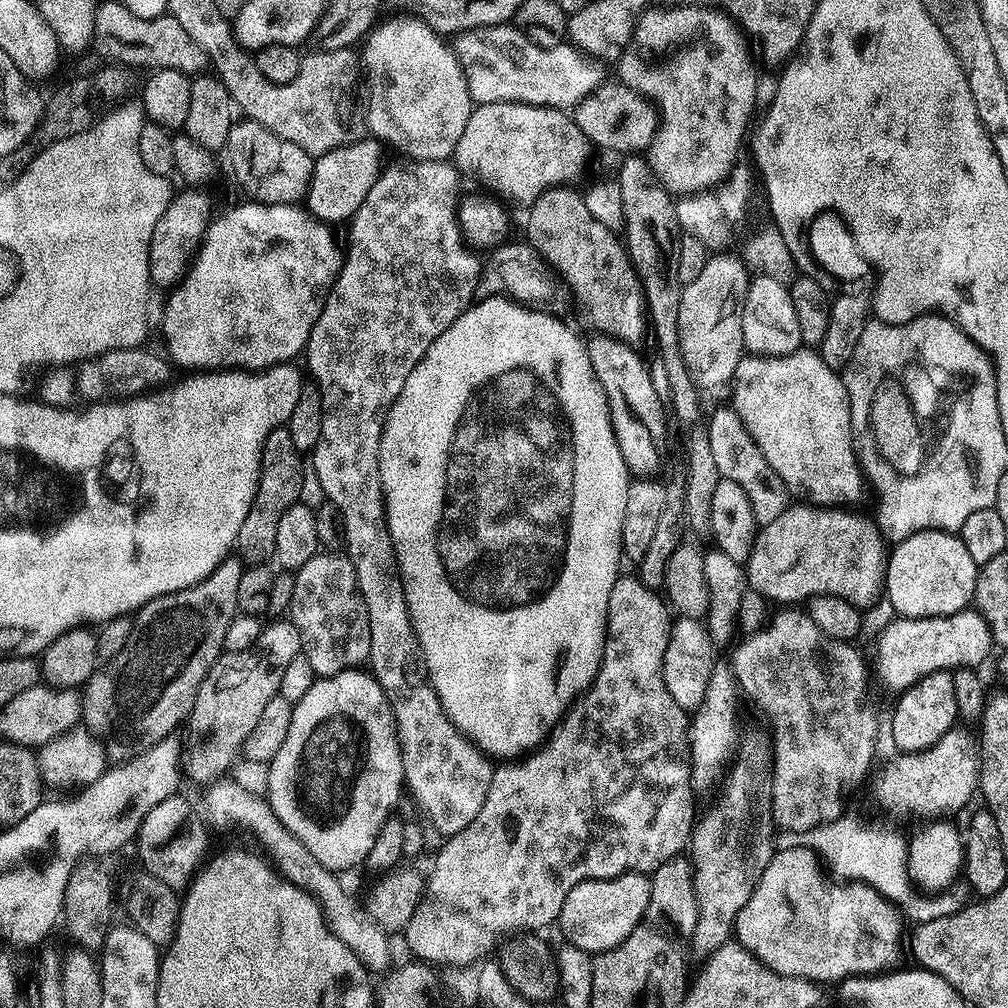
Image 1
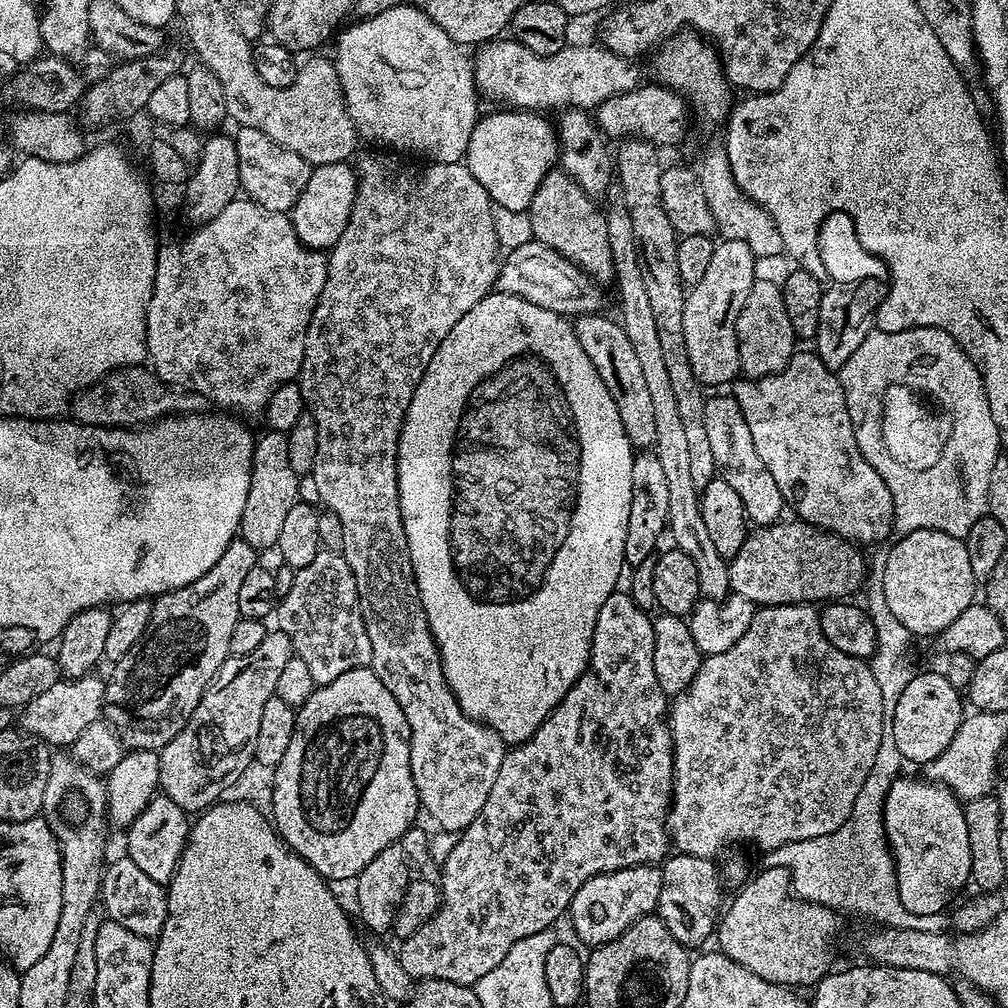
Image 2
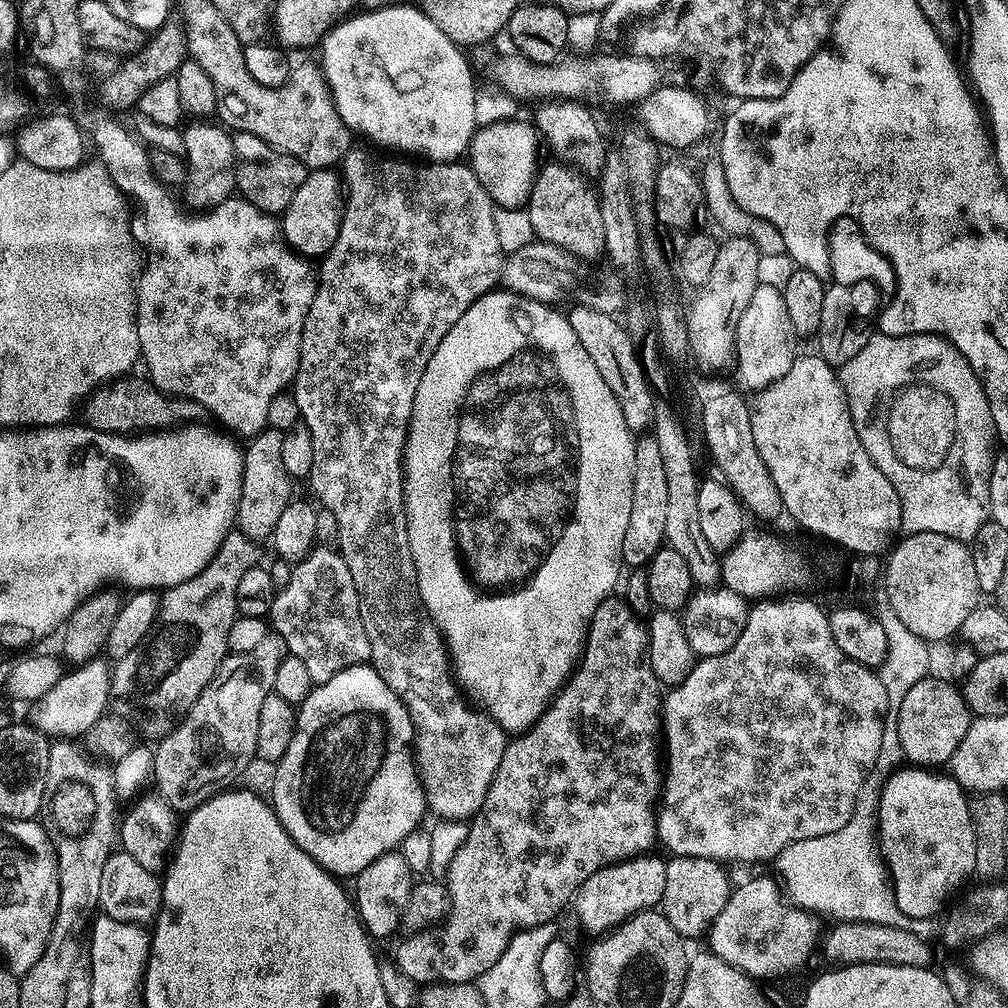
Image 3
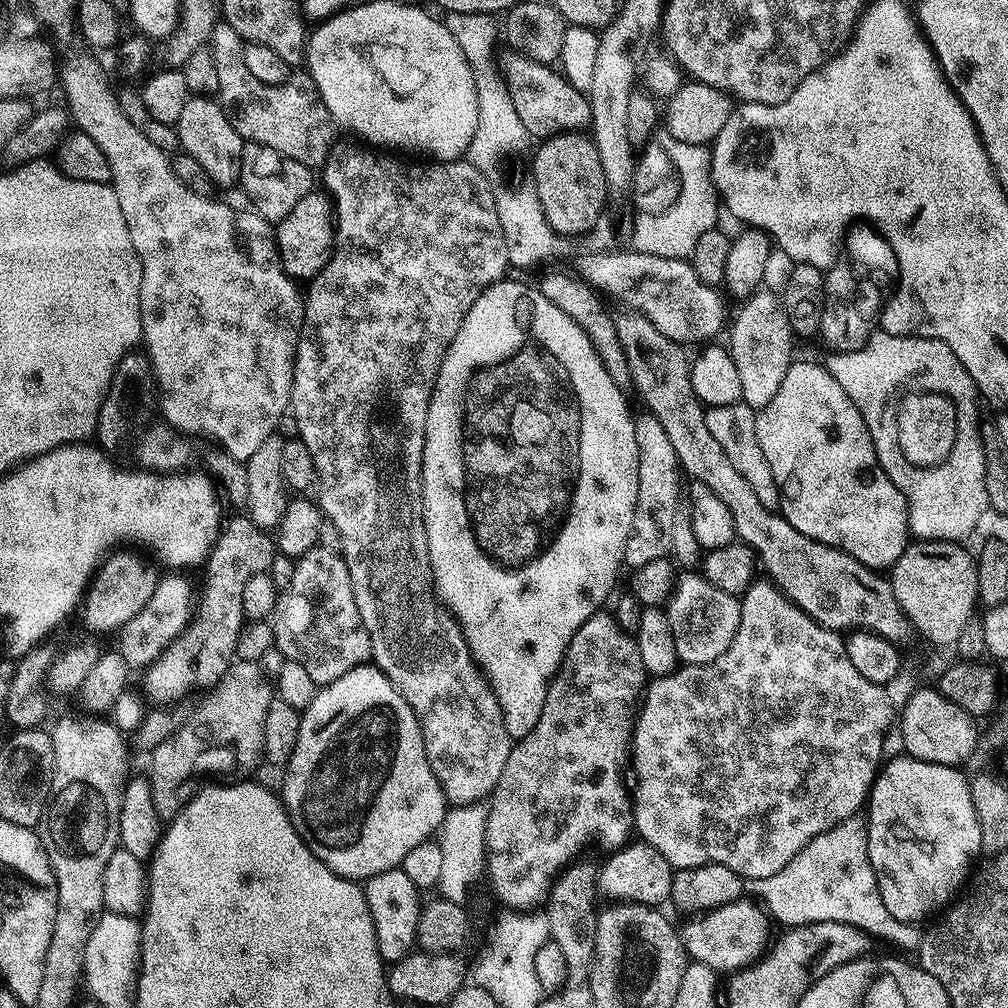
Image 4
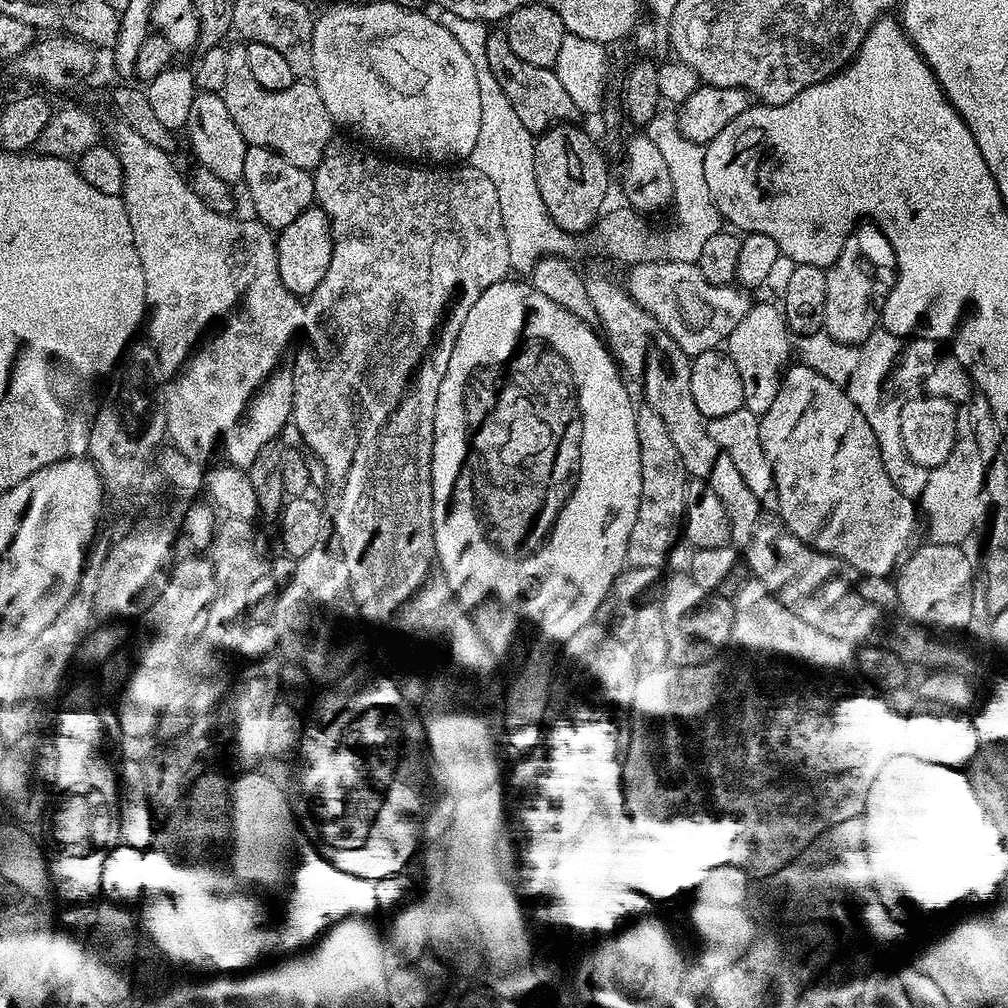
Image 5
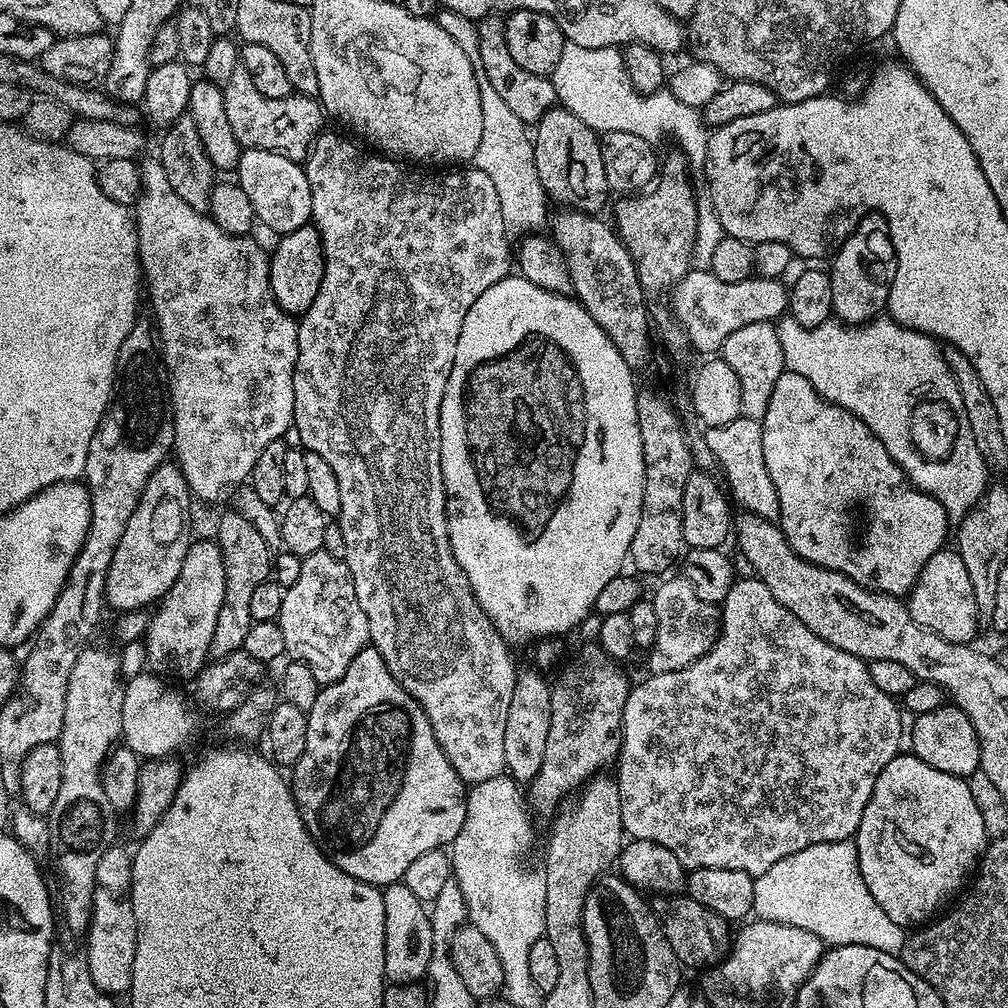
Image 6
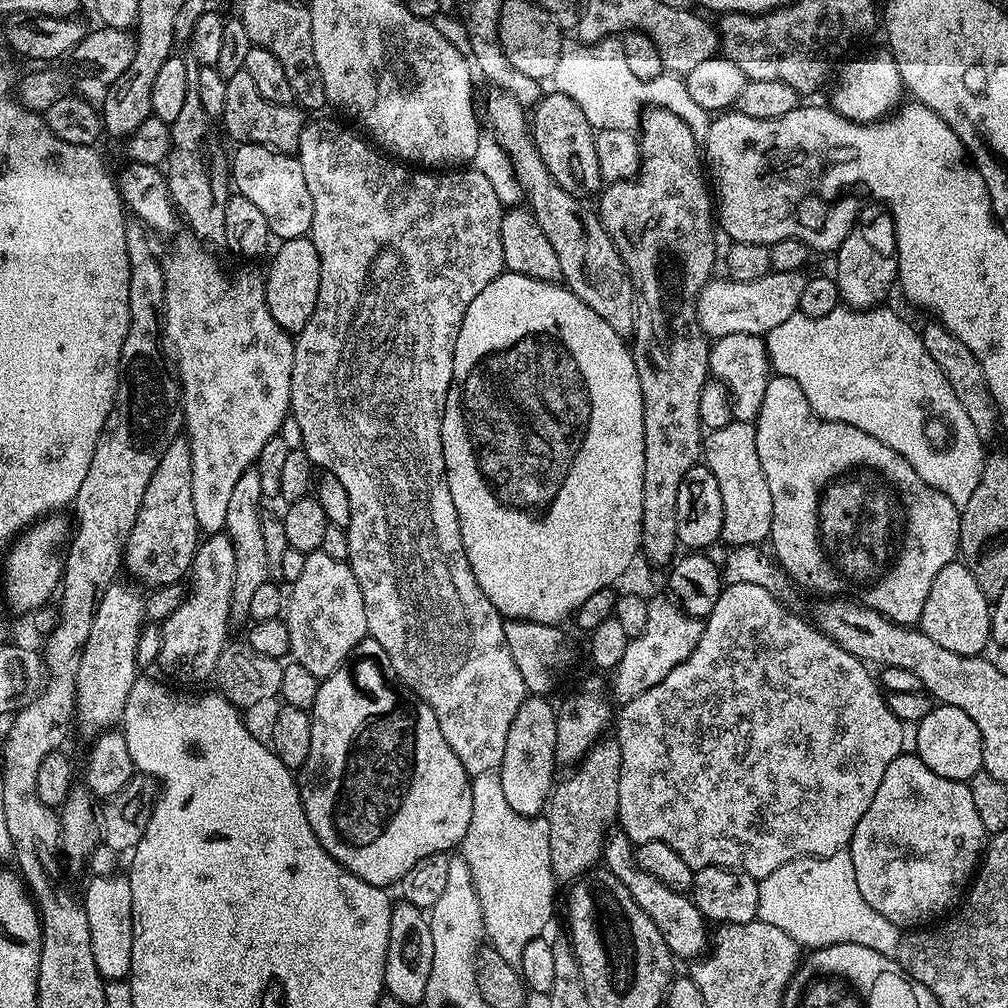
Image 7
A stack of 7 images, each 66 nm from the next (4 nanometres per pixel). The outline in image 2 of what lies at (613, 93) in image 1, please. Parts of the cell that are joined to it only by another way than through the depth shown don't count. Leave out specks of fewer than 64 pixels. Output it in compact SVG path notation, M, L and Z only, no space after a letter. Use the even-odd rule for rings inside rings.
M655 82L646 84L638 86L633 92L623 92L618 96L606 98L606 102L594 109L596 125L608 138L639 138L650 140L657 146L678 143L688 128L689 105L679 92L673 92L672 89Z

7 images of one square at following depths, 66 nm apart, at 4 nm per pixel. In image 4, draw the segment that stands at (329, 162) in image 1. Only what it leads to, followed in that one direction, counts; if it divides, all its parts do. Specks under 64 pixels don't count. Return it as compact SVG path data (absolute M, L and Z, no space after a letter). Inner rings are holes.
M319 191L308 192L306 198L301 198L294 210L290 210L290 214L286 214L286 218L278 221L274 228L280 261L284 263L286 274L297 282L308 282L318 275L331 258L336 243L334 204L323 191Z

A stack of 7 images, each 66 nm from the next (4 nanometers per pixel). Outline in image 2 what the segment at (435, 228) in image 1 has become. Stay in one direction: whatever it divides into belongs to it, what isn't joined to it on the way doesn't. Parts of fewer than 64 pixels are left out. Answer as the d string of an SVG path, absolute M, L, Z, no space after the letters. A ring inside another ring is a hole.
M368 152L360 161L358 161L359 159L355 161L356 197L354 198L354 206L350 210L346 230L342 230L342 238L338 238L338 242L326 256L328 277L326 278L326 286L322 286L322 294L318 298L318 306L314 310L306 334L306 346L304 347L298 383L300 397L304 400L307 411L314 418L318 430L318 454L314 458L314 466L310 475L314 478L315 485L318 486L320 504L327 511L338 514L338 519L342 521L342 542L344 543L342 554L354 574L354 582L360 599L360 613L366 622L366 634L370 634L370 654L372 655L370 667L372 673L378 678L378 682L382 682L382 686L386 686L386 690L390 690L390 694L394 694L398 706L402 706L402 714L406 714L409 731L407 737L410 746L410 770L414 774L414 786L420 795L423 811L425 813L428 811L440 823L437 825L443 831L459 834L470 826L470 822L474 822L474 818L478 818L478 810L482 810L482 806L486 806L486 798L494 786L494 778L498 778L498 770L502 767L506 745L504 739L495 730L481 724L479 720L472 720L460 709L460 703L454 698L454 694L444 677L440 651L436 645L436 640L432 637L430 622L426 618L426 610L420 601L418 586L414 578L414 566L410 562L410 550L406 546L406 530L402 522L402 510L398 498L396 455L398 454L400 431L404 425L404 416L408 413L412 395L426 370L426 366L430 366L430 358L434 358L434 354L446 338L446 334L450 334L450 330L454 330L458 318L462 318L462 314L474 310L474 306L478 306L478 302L482 302L482 298L495 289L502 263L502 249L498 238L495 236L492 199L488 197L486 190L482 190L482 182L478 182L478 178L474 178L474 174L470 174L467 163L412 162L416 164L407 164L406 161L399 160L399 158L404 159L399 155L388 155L392 156L375 156L374 153Z

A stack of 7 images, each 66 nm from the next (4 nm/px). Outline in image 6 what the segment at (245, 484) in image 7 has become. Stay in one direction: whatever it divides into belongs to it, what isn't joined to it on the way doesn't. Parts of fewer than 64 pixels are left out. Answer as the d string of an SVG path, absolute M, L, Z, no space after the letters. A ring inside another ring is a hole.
M229 510L216 524L217 532L214 534L218 541L224 562L228 566L226 578L226 594L224 604L218 614L218 626L214 630L212 639L213 657L219 658L231 652L241 651L246 642L246 630L250 630L253 618L250 614L250 598L254 589L263 580L272 576L273 549L268 548L266 539L258 534L258 530L246 520L239 512Z

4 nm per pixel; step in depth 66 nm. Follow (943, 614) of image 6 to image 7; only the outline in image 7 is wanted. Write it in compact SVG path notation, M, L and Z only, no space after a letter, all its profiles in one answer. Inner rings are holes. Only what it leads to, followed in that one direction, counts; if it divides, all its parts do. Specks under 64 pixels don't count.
M953 562L942 566L942 570L938 570L938 578L934 578L930 586L930 594L926 594L926 606L922 606L918 627L926 634L926 638L931 638L934 642L938 642L938 646L943 646L954 654L979 656L985 651L984 647L989 647L992 638L990 601L986 598L986 594L982 594L982 586L978 586L974 574L970 574L970 570L963 562Z

